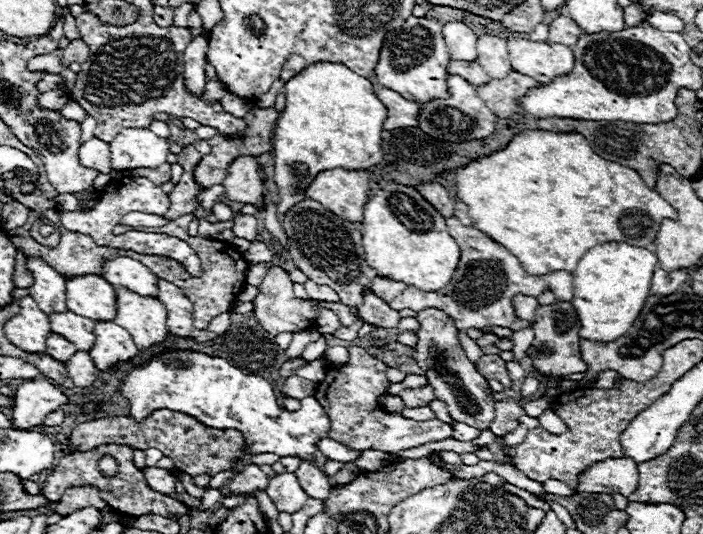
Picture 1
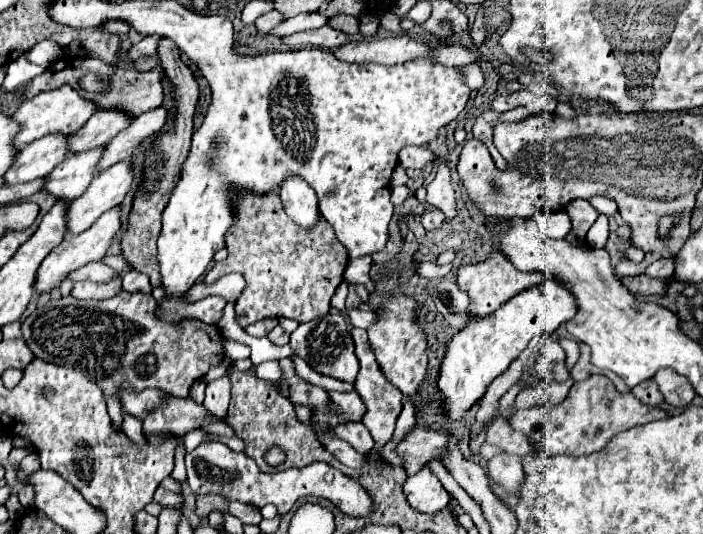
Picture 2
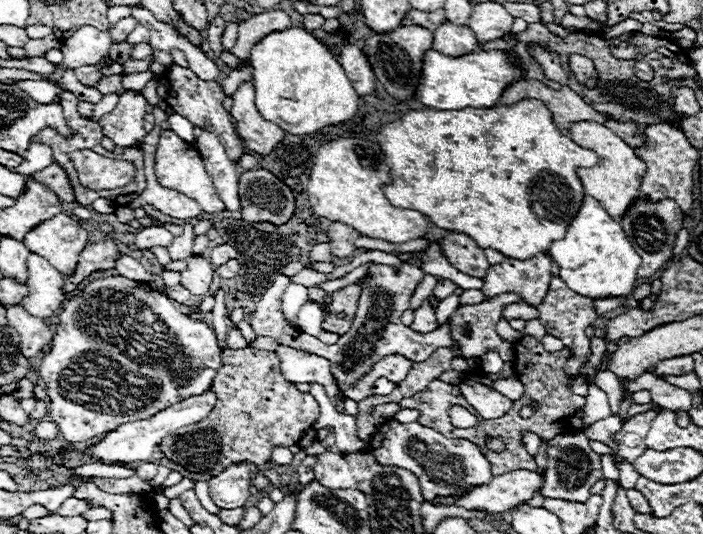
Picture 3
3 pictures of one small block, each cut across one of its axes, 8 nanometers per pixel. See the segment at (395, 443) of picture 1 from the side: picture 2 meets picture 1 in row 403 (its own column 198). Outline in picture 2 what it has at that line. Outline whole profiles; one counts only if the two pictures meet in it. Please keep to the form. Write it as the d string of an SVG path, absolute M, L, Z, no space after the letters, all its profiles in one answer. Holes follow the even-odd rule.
M126 290L108 300L62 296L38 304L22 322L22 336L34 356L92 378L104 394L114 426L120 430L118 390L162 388L176 398L188 398L192 382L204 378L226 356L218 326L188 318L184 322L164 322L156 310L158 302L152 294L128 294Z

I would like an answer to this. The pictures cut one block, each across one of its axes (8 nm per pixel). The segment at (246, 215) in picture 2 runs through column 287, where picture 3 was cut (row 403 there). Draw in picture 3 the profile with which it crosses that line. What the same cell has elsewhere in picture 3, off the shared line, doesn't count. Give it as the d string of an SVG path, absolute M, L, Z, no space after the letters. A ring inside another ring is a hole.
M246 346L240 350L226 348L222 352L222 368L216 374L212 388L214 388L212 392L216 394L216 404L210 410L210 414L200 422L174 430L158 446L160 452L168 460L172 460L196 474L216 476L230 462L236 462L238 458L260 458L260 464L266 464L266 462L270 462L270 454L272 454L274 446L288 448L292 444L298 444L298 440L304 436L306 430L312 428L312 424L318 420L318 414L320 414L318 402L312 398L312 394L298 392L296 386L284 378L284 374L280 372L278 356L274 352L258 350L254 346Z

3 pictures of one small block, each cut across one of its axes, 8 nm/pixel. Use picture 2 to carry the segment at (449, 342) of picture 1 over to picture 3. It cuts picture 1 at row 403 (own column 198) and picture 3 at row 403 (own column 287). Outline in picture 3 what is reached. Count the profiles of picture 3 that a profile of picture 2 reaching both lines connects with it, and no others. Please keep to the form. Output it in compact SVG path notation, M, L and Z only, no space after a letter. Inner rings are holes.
M480 370L464 372L464 378L458 388L482 418L504 416L512 408L512 400L494 390L492 380Z

